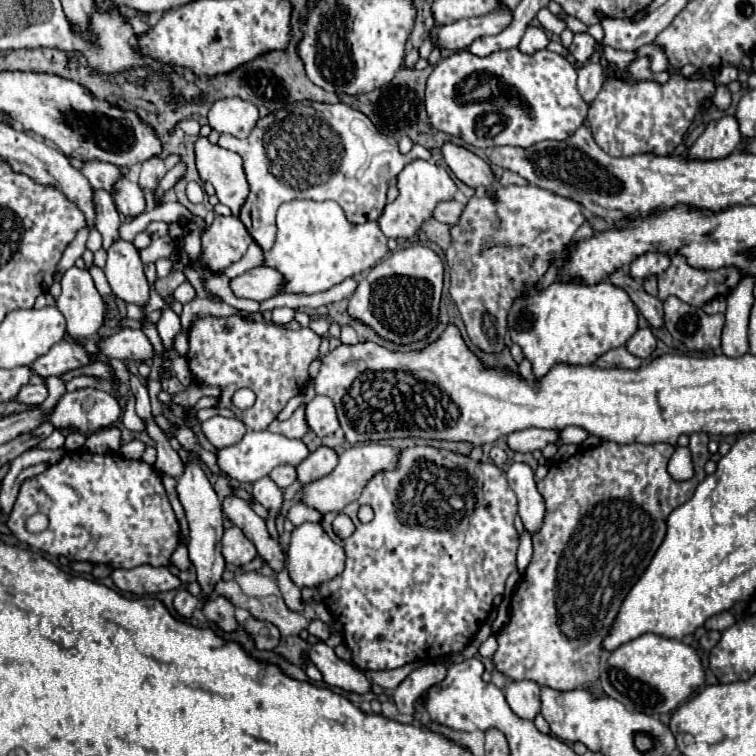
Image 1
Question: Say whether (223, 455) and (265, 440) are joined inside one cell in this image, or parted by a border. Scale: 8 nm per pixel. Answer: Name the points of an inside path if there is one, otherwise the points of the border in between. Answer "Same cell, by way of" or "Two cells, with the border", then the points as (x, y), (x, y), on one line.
Same cell, by way of (231, 452), (245, 459)

